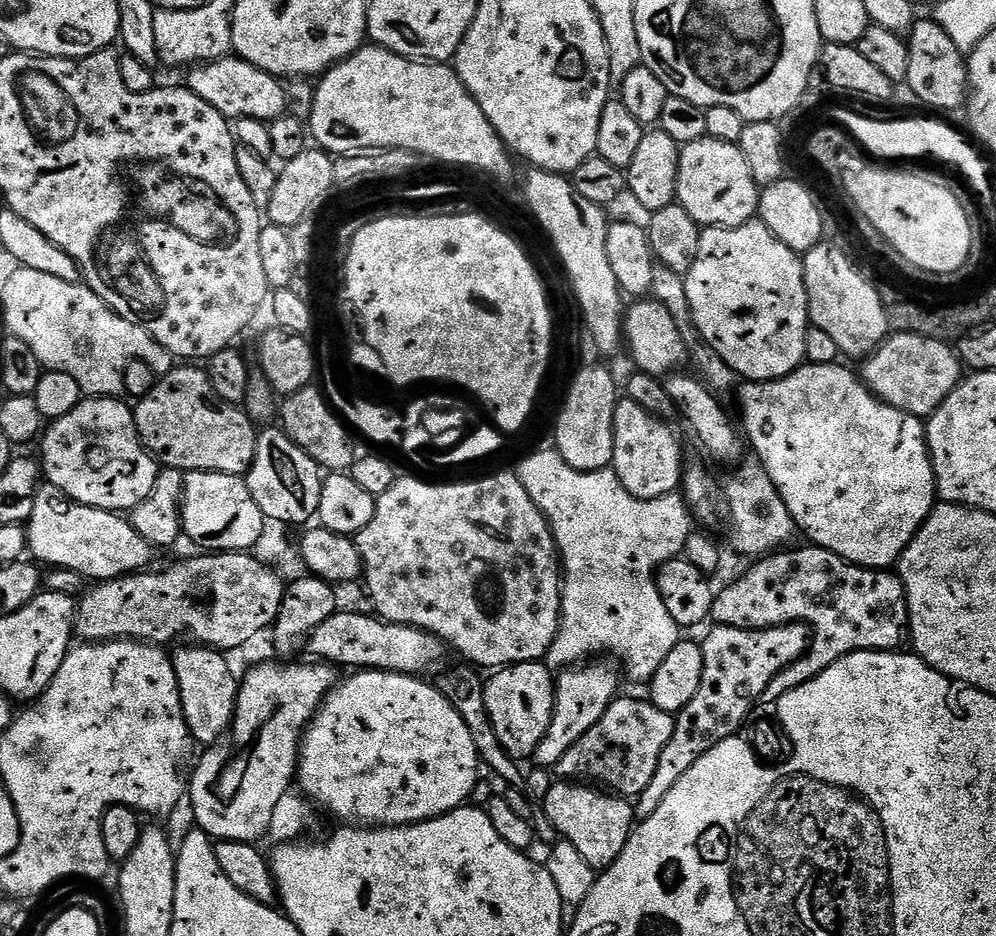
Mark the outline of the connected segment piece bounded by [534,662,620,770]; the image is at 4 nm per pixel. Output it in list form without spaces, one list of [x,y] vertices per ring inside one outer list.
[[[588,662],[583,666],[570,667],[559,673],[556,680],[556,705],[550,726],[538,742],[534,753],[534,764],[537,768],[555,769],[556,764],[564,757],[566,750],[578,742],[606,714],[613,700],[617,699],[620,680],[608,664]]]

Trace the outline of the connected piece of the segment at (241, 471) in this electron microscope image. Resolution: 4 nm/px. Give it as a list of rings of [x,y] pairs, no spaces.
[[[176,366],[165,376],[159,377],[150,394],[135,405],[136,429],[144,447],[161,465],[178,468],[181,472],[225,472],[231,476],[244,476],[254,462],[258,435],[257,425],[243,407],[227,404],[210,386],[207,371],[200,366]]]

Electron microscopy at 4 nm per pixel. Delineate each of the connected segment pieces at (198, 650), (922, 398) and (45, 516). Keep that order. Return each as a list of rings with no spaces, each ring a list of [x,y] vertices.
[[[180,646],[177,652],[171,653],[174,674],[178,678],[178,686],[180,687],[182,710],[188,723],[188,732],[197,745],[211,746],[223,741],[227,737],[232,726],[232,720],[236,716],[238,676],[232,673],[232,668],[224,656],[227,655],[223,651],[207,646]]]
[[[918,334],[889,335],[863,364],[862,379],[879,400],[921,418],[939,410],[962,379],[962,361],[957,349],[951,343],[922,338]]]
[[[45,483],[36,491],[34,510],[26,531],[28,552],[36,555],[35,559],[41,565],[74,570],[88,582],[116,580],[120,576],[145,571],[154,555],[152,544],[134,530],[131,519],[80,504],[50,483]]]

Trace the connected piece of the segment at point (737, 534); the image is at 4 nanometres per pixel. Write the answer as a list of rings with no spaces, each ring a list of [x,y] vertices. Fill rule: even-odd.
[[[758,462],[751,463],[739,467],[725,482],[724,496],[728,499],[728,516],[732,519],[733,550],[751,558],[763,558],[791,545],[791,540],[798,536],[798,529],[764,467]]]

